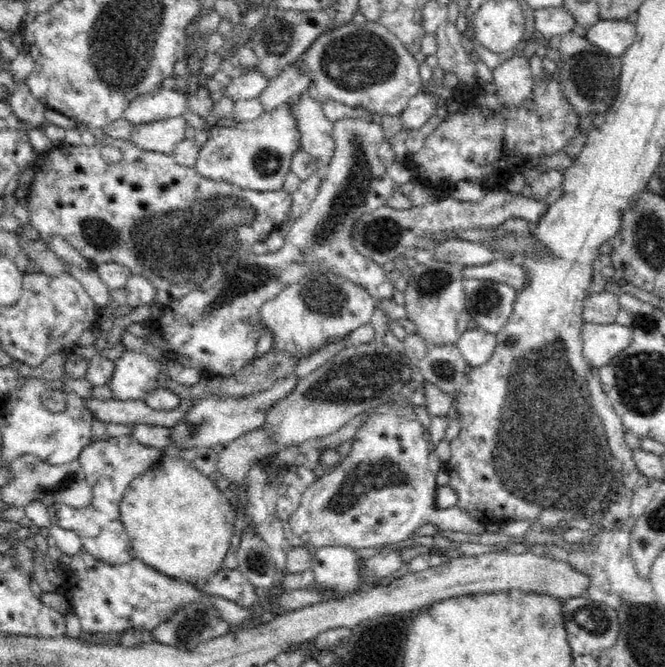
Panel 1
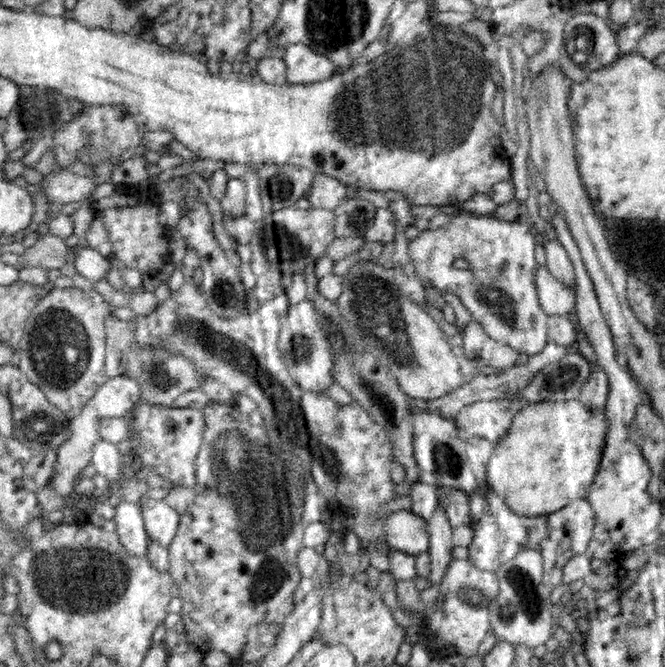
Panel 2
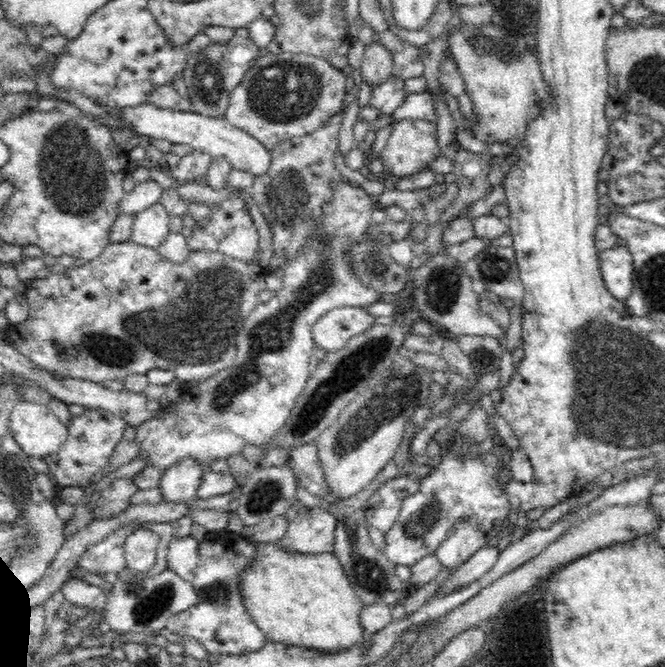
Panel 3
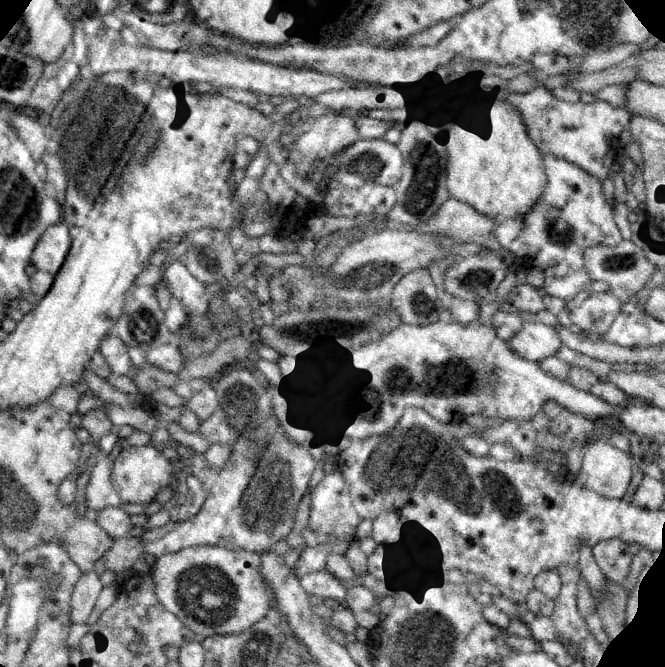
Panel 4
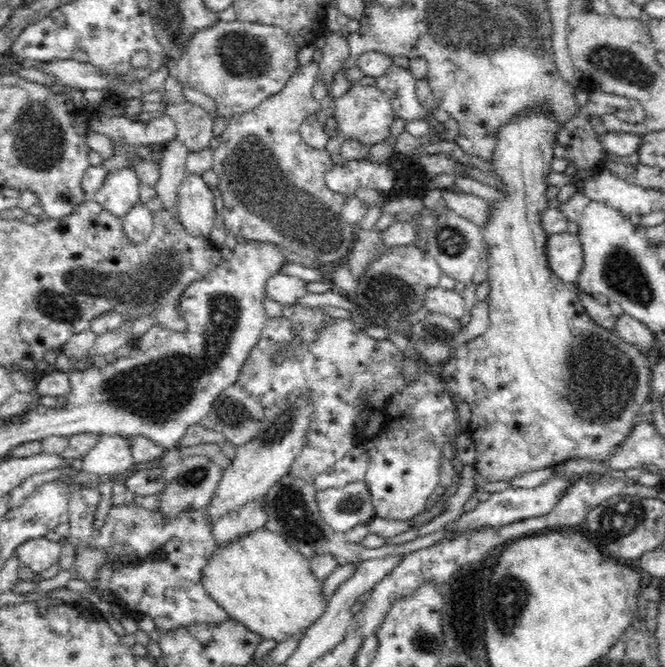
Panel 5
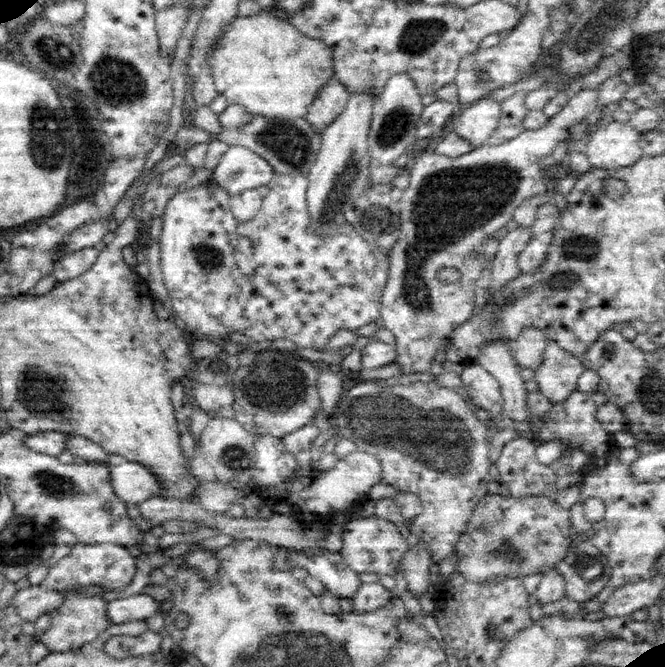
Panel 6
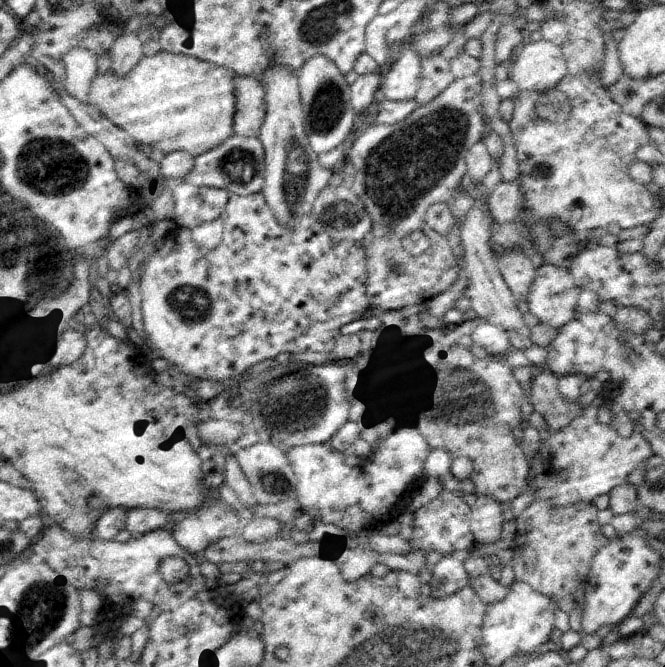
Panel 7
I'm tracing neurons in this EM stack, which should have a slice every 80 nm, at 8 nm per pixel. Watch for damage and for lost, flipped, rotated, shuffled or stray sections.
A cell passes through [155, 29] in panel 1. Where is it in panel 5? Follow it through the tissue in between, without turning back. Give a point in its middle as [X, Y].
[39, 146]

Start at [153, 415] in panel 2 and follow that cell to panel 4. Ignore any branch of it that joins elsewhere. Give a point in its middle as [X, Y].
[332, 513]

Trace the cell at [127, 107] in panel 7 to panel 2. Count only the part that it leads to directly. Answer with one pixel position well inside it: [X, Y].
[551, 455]

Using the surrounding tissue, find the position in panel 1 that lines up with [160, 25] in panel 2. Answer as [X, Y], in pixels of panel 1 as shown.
[662, 205]

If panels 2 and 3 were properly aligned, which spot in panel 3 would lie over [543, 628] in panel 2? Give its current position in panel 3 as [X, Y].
[125, 625]

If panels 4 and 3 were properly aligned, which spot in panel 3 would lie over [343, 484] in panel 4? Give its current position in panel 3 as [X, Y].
[239, 262]

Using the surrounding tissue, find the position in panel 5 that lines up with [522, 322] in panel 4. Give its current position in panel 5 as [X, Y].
[138, 458]

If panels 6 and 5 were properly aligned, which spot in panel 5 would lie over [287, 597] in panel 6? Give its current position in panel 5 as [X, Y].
[458, 94]

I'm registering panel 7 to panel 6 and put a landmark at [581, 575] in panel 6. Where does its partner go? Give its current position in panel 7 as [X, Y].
[646, 483]

